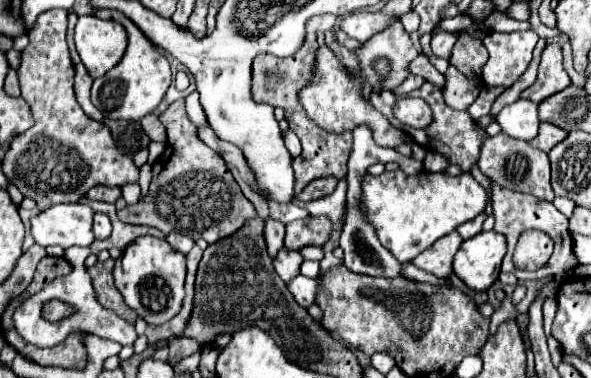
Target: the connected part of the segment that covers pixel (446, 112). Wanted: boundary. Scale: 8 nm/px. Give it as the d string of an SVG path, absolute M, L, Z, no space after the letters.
M424 82L418 90L412 92L412 96L420 96L422 100L426 100L426 102L432 106L434 122L432 122L432 126L428 126L426 130L420 130L420 128L412 128L412 126L400 124L400 122L394 118L392 106L394 106L396 100L398 100L398 96L394 96L394 94L382 94L382 92L376 94L376 92L372 92L372 106L374 106L378 112L382 112L396 128L400 128L402 132L406 132L416 144L420 144L422 148L428 148L428 150L434 150L434 152L442 154L442 156L448 160L448 164L460 166L462 172L470 172L472 166L478 162L480 146L482 146L484 138L488 136L486 130L480 128L480 126L472 120L466 110L459 111L450 108L450 106L444 102L444 98L442 98L442 90L440 90L436 84L432 84L432 82Z

